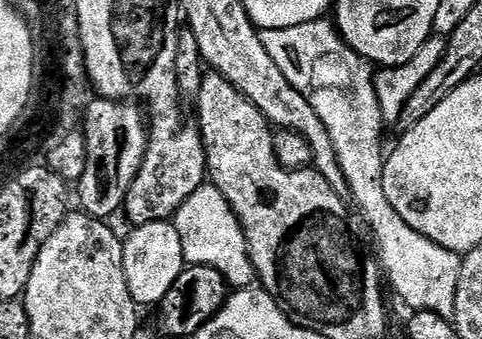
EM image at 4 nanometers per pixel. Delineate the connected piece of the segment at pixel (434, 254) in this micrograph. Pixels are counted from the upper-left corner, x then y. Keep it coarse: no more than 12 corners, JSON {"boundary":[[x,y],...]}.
{"boundary":[[316,18],[261,31],[319,112],[410,311],[452,319],[462,255],[383,192],[375,70]]}

